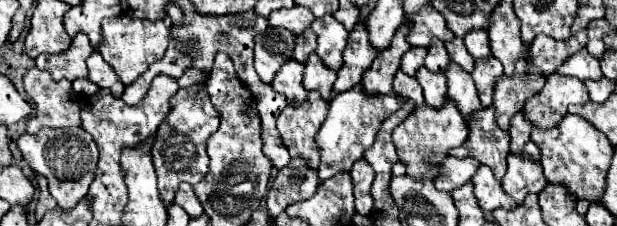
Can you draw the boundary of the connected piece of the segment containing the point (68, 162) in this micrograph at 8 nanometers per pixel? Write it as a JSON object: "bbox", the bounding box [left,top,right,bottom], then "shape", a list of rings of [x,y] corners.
{"bbox":[18,128,98,210],"shape":[[[40,128],[36,134],[22,134],[18,148],[28,166],[48,178],[50,194],[62,210],[72,210],[80,198],[88,194],[88,186],[96,172],[98,148],[92,136],[82,128]]]}

